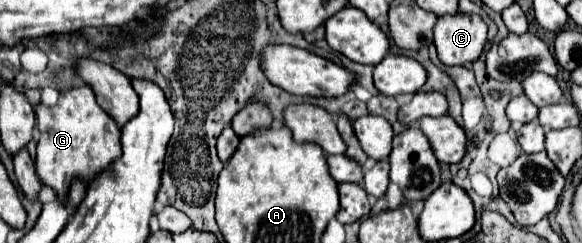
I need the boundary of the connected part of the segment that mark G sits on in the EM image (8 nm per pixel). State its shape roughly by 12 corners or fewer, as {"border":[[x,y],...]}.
{"border":[[90,86],[34,108],[36,172],[66,196],[120,156]]}

